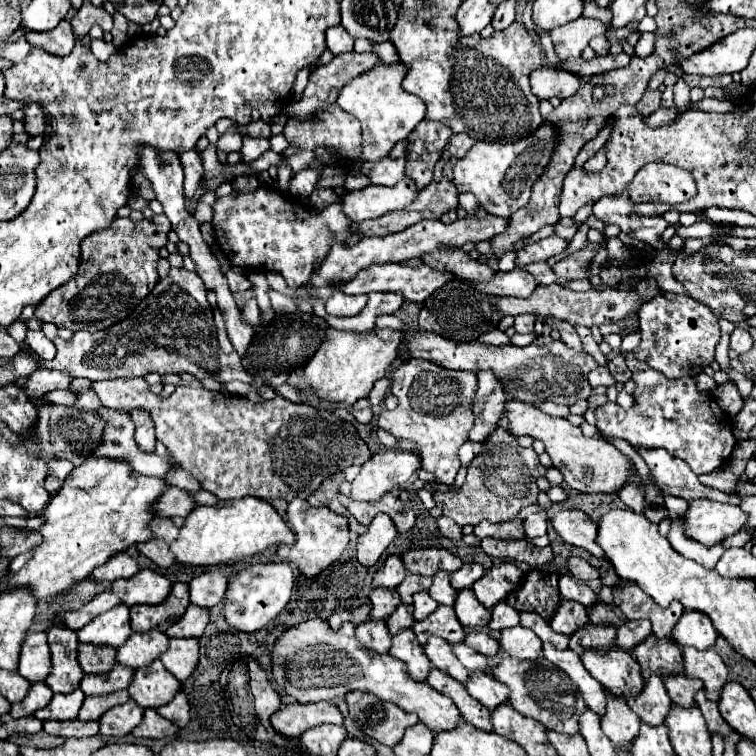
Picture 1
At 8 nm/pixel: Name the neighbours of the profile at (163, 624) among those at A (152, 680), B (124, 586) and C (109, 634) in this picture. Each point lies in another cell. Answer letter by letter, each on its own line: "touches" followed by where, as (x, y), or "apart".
A: apart
B: touches (154, 604)
C: touches (129, 621)

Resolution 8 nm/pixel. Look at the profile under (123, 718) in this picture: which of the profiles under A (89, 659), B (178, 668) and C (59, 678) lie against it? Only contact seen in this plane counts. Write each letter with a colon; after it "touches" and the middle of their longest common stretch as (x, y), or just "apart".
A: apart
B: apart
C: apart

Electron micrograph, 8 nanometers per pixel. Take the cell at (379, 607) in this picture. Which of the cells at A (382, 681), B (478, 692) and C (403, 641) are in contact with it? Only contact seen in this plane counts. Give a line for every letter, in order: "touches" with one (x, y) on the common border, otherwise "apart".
A: touches (370, 609)
B: apart
C: apart

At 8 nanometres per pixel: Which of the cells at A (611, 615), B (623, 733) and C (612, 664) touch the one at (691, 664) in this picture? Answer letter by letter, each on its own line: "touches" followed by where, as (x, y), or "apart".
A: apart
B: apart
C: apart

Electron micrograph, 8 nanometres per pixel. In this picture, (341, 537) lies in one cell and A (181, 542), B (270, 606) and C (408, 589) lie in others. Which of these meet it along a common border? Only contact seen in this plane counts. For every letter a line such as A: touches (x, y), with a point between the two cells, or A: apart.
A: touches (292, 532)
B: touches (287, 563)
C: apart

